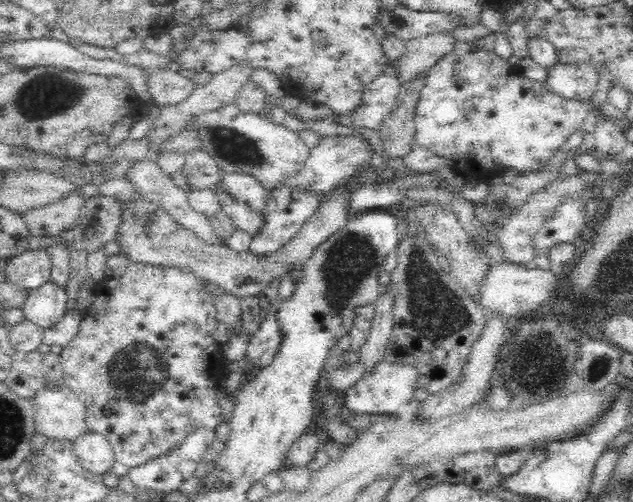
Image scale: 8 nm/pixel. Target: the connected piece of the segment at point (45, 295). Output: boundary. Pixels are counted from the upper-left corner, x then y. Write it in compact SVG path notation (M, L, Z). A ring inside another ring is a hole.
M49 279L38 289L29 292L25 301L24 316L43 329L53 327L62 320L67 311L67 293L64 287Z

